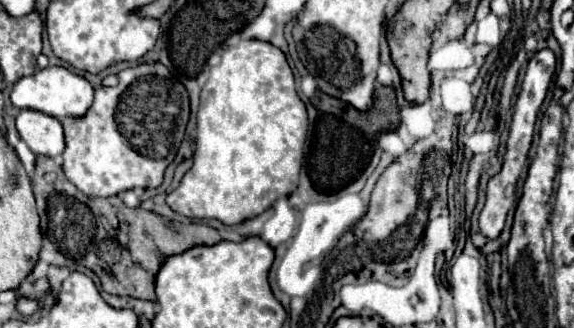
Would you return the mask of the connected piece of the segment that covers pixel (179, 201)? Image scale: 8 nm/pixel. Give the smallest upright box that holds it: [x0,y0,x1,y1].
[166,39,306,225]

